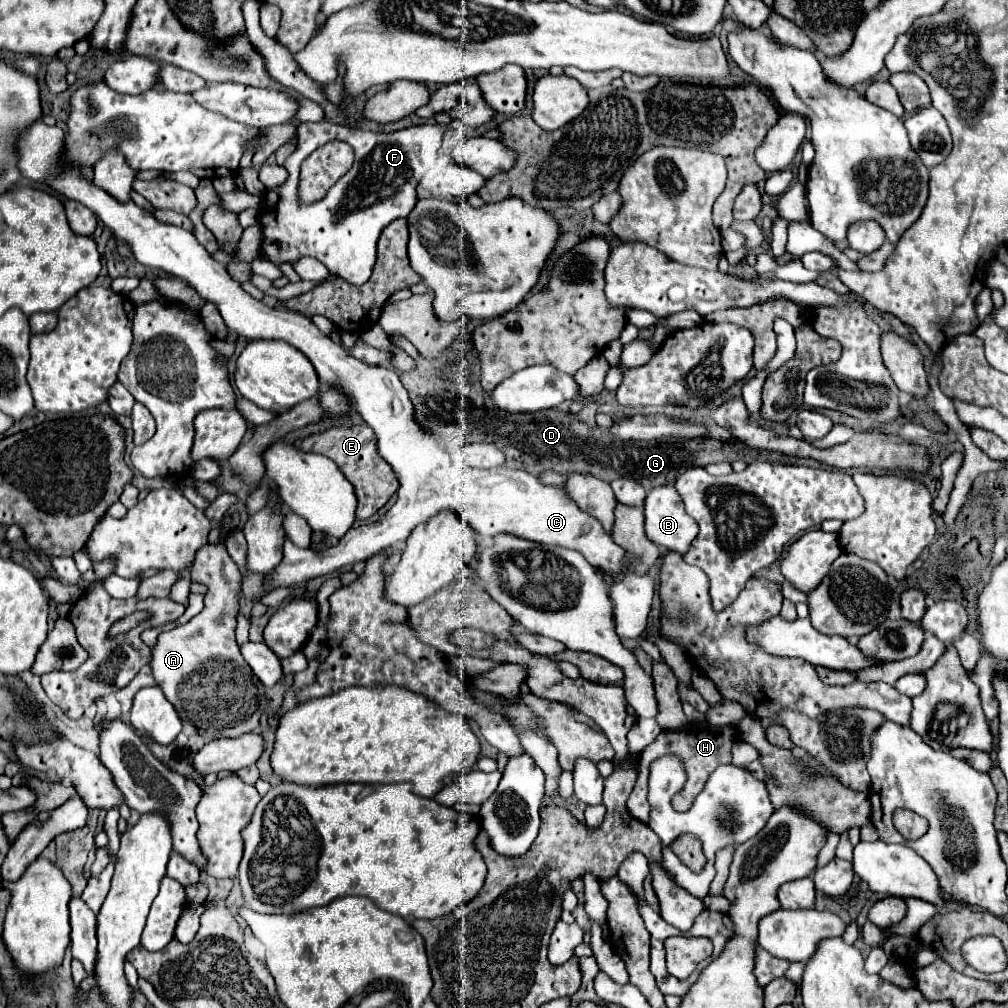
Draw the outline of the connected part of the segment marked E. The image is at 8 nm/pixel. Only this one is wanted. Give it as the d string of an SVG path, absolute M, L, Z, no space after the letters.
M353 424L353 426L333 426L325 432L311 434L305 438L295 440L295 446L303 452L317 452L327 458L331 458L343 476L353 484L355 496L357 496L357 520L367 520L373 514L377 514L379 508L383 508L389 498L397 492L399 480L393 474L391 466L377 454L377 440L367 424Z

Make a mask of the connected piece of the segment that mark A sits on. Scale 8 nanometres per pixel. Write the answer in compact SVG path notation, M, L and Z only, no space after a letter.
M225 544L217 546L203 546L197 552L191 582L207 584L209 592L205 596L205 608L193 616L187 624L177 626L169 632L159 636L159 644L153 648L151 668L157 680L157 686L163 690L165 698L175 706L179 718L183 722L191 722L201 736L209 738L237 738L241 734L253 732L259 728L261 716L269 706L265 696L265 688L261 680L253 674L249 664L243 660L239 646L235 642L235 626L237 626L237 612L239 612L239 598L241 598L241 572L237 570L235 562L227 554Z

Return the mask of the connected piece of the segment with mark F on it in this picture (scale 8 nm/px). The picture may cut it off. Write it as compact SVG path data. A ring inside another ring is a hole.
M325 120L319 124L299 124L297 148L283 162L289 176L285 184L275 188L279 198L273 198L271 190L265 192L259 210L259 222L263 228L263 256L275 266L293 266L299 262L299 258L311 256L323 262L331 274L357 286L365 284L375 264L381 230L393 220L405 218L413 210L417 202L415 186L435 164L441 140L443 126L439 124L411 126L391 134L351 130ZM331 140L347 142L355 150L355 164L343 178L335 182L333 188L329 188L323 200L303 208L297 196L299 166L313 150Z

